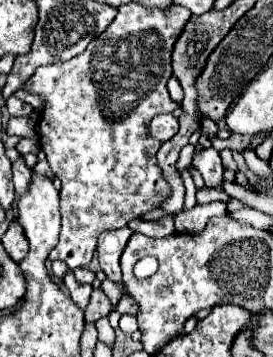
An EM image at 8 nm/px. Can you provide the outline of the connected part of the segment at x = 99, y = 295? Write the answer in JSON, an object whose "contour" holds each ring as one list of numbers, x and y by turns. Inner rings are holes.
{"contour":[[98,288,92,292,92,298,90,298,90,304,86,306,84,314,86,314,86,322,90,324,96,324,96,320,108,316,112,312,112,304,110,304,110,298,106,298,104,290]]}

